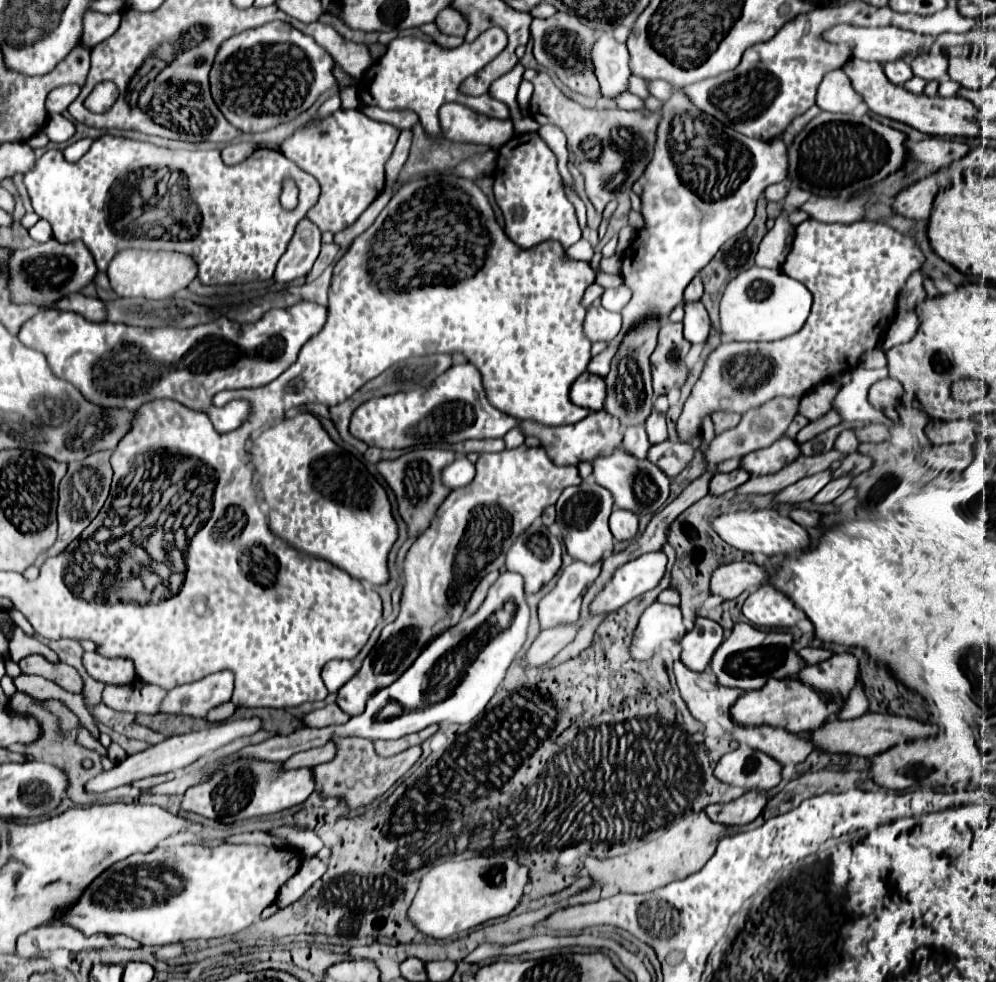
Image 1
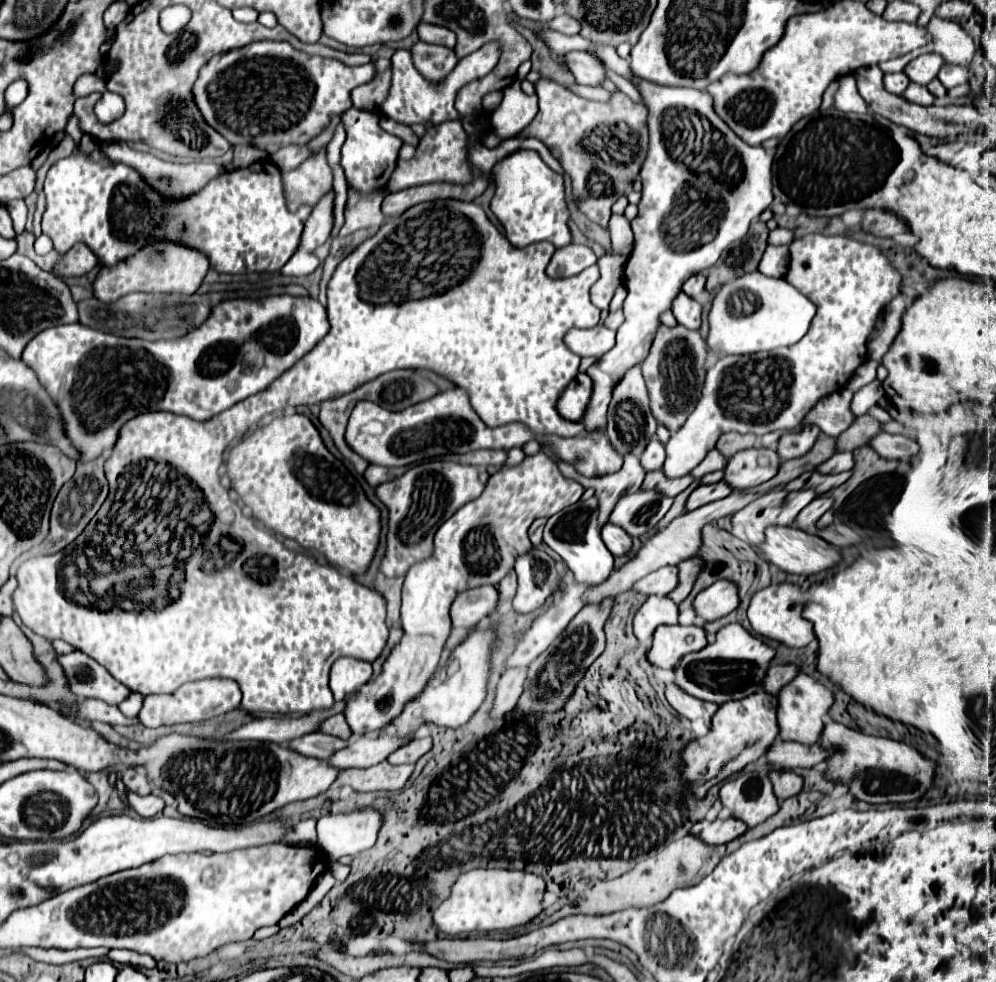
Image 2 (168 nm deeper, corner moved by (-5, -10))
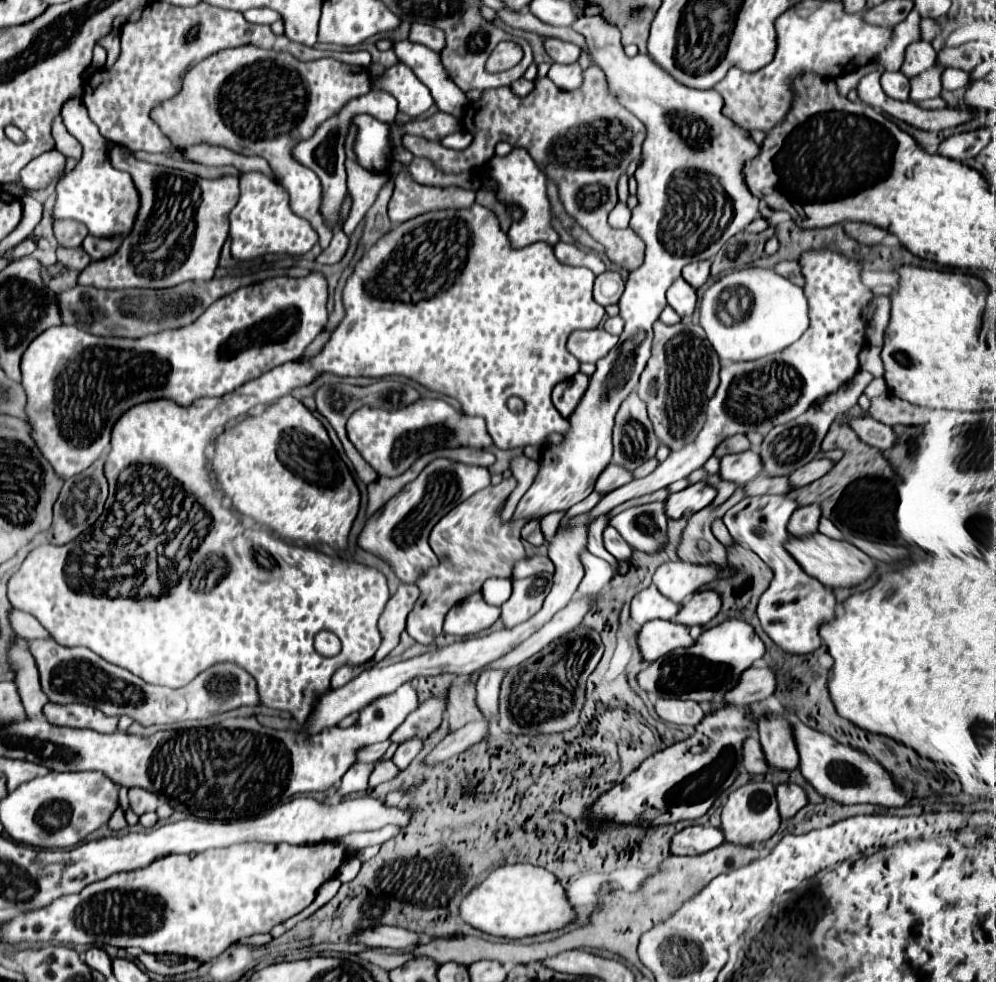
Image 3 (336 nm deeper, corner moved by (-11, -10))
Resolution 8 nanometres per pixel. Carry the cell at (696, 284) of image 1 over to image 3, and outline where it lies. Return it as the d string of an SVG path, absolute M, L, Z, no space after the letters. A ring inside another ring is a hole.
M710 260L692 262L682 270L682 278L688 280L688 284L692 284L694 288L700 288L708 280L708 276L710 276Z

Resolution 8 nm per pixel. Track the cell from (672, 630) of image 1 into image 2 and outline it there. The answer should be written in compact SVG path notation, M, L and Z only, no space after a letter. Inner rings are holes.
M650 596L642 608L634 616L634 634L640 638L642 644L650 644L654 630L662 624L678 624L678 606L670 598L660 598L660 596Z

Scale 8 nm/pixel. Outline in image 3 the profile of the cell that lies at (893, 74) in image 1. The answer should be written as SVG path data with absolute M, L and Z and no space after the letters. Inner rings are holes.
M884 72L882 74L882 90L894 100L908 100L910 82L902 72Z

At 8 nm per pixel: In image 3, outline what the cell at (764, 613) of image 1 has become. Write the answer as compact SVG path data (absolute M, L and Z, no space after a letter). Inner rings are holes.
M784 496L742 498L722 516L722 522L726 524L734 542L746 544L774 570L774 580L758 604L758 618L764 632L788 654L812 654L822 644L818 634L820 626L824 622L832 622L836 616L836 598L832 588L808 576L784 548L790 538L786 526L796 508L796 502Z

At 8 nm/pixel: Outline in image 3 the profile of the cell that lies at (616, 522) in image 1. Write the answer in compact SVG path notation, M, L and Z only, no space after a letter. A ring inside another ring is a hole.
M612 526L604 530L604 546L616 560L628 560L632 556L632 548L624 542L624 538L620 538L616 530L612 530Z

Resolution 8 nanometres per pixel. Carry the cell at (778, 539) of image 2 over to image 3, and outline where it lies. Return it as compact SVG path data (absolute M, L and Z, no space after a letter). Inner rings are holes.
M820 532L808 538L790 538L786 548L796 558L796 562L804 568L806 574L820 580L828 588L854 588L866 582L876 570L876 562L868 554L864 554L860 548L844 540L832 540Z

